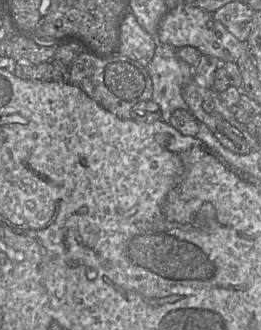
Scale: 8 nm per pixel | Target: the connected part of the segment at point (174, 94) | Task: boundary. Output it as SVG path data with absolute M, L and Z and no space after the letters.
M157 42L152 60L146 67L152 79L152 99L161 109L161 120L169 123L174 111L188 110L189 107L182 97L182 88L193 79L193 67L182 61L177 55L177 48L172 45Z

